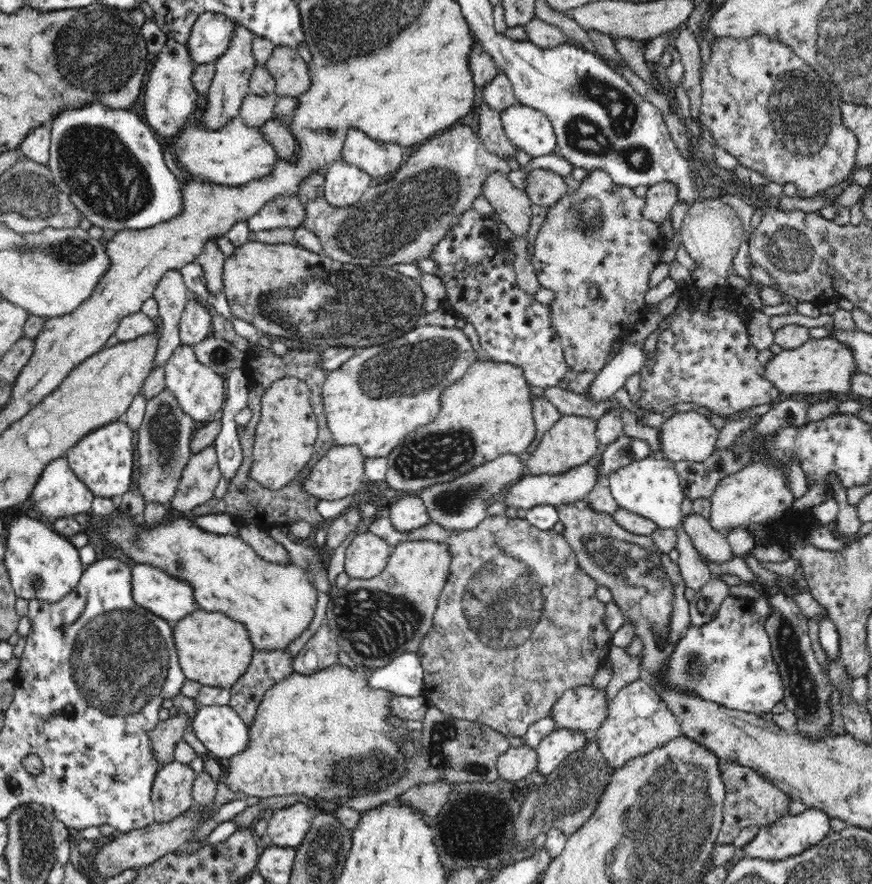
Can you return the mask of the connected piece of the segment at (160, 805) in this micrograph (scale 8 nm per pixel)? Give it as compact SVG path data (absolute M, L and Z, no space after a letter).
M178 761L163 764L152 785L155 822L166 823L195 804L193 784L197 773Z

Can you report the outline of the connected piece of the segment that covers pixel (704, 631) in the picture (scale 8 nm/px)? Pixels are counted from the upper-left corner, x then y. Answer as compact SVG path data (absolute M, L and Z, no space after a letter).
M730 596L718 609L714 620L696 626L691 624L684 636L674 644L666 666L656 674L655 686L659 689L674 689L688 695L720 704L728 709L748 713L771 713L772 708L782 702L785 686L771 651L771 642L762 618L753 607L753 600Z

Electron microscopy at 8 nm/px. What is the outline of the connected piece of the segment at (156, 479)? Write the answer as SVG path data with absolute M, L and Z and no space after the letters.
M167 387L146 401L143 420L138 428L138 492L142 493L146 503L169 504L175 496L184 468L191 456L190 440L195 421L184 412L176 397Z

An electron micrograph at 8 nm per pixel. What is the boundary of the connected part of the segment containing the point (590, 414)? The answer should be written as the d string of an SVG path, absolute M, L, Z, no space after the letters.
M557 386L543 388L542 397L551 402L562 416L578 415L595 420L606 412L606 408L614 408L614 406L618 408L619 406L619 402L615 398L592 403L586 399L586 395L577 394L568 389L560 389Z

